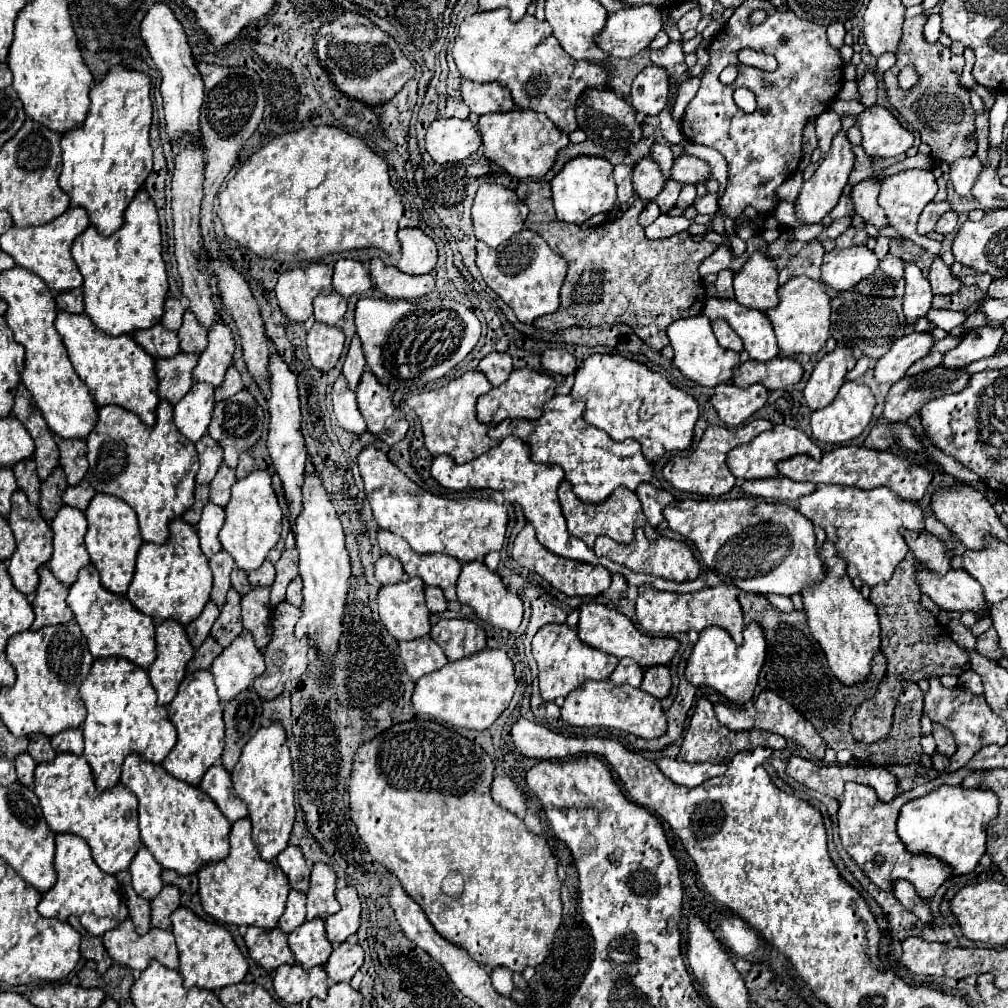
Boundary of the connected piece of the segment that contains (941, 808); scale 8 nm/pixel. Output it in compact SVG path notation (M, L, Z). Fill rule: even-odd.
M942 785L940 789L920 797L920 799L912 799L908 801L898 817L898 837L902 839L902 843L906 845L906 849L914 855L932 855L940 861L944 861L950 869L952 875L962 875L962 873L970 873L980 857L986 851L986 827L988 823L998 815L998 799L996 795L992 795L992 791L986 789L964 789L960 785L952 787L952 785Z

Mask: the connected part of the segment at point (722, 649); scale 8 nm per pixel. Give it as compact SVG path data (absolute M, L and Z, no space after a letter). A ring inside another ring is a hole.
M750 623L744 629L744 643L740 647L734 645L730 635L724 633L720 627L708 627L700 633L692 649L692 655L686 663L684 675L694 687L700 685L712 687L718 693L722 693L728 701L736 705L744 705L754 695L754 687L758 683L758 673L764 665L764 657L766 657L766 639L758 623Z

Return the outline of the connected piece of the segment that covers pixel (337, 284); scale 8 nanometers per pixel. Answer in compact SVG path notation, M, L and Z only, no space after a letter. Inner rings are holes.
M340 259L334 265L334 281L332 283L334 283L334 291L342 297L350 297L356 293L362 295L372 287L364 265L358 261L352 261L352 259Z

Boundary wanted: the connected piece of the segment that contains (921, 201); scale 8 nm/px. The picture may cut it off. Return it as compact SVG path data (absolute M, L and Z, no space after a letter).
M908 169L908 171L902 171L902 173L898 173L898 175L892 175L892 177L882 179L880 207L884 209L890 227L894 227L896 231L900 231L902 237L906 237L906 239L913 241L916 245L938 256L941 249L940 242L926 236L916 235L916 223L918 223L920 211L934 199L936 191L938 191L938 185L936 185L936 179L934 179L932 171Z

